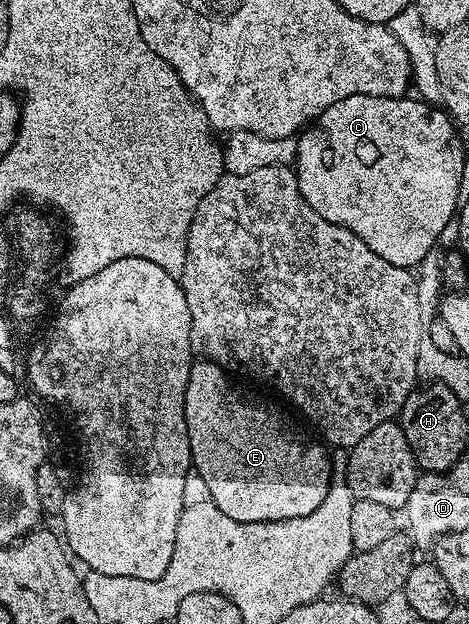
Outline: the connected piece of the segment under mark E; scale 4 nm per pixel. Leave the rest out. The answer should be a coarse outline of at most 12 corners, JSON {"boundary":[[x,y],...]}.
{"boundary":[[211,361],[180,417],[192,469],[245,525],[312,515],[323,446],[241,401]]}

